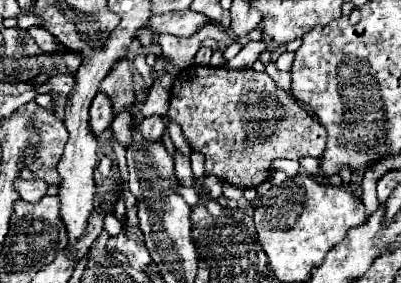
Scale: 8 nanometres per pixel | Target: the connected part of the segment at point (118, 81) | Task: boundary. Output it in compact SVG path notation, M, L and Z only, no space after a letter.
M127 56L121 60L121 70L111 70L99 84L99 92L103 92L111 100L111 112L113 116L121 112L133 112L135 104L135 92L133 92L133 78L131 78L131 68L127 62Z

